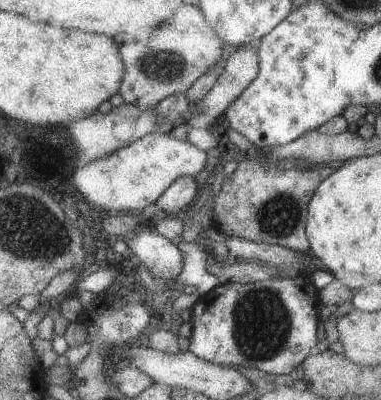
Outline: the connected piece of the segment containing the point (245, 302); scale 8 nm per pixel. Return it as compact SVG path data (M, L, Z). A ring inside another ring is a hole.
M308 275L270 278L239 284L219 283L190 307L191 335L188 352L211 364L257 369L275 376L289 374L316 345L319 294Z

